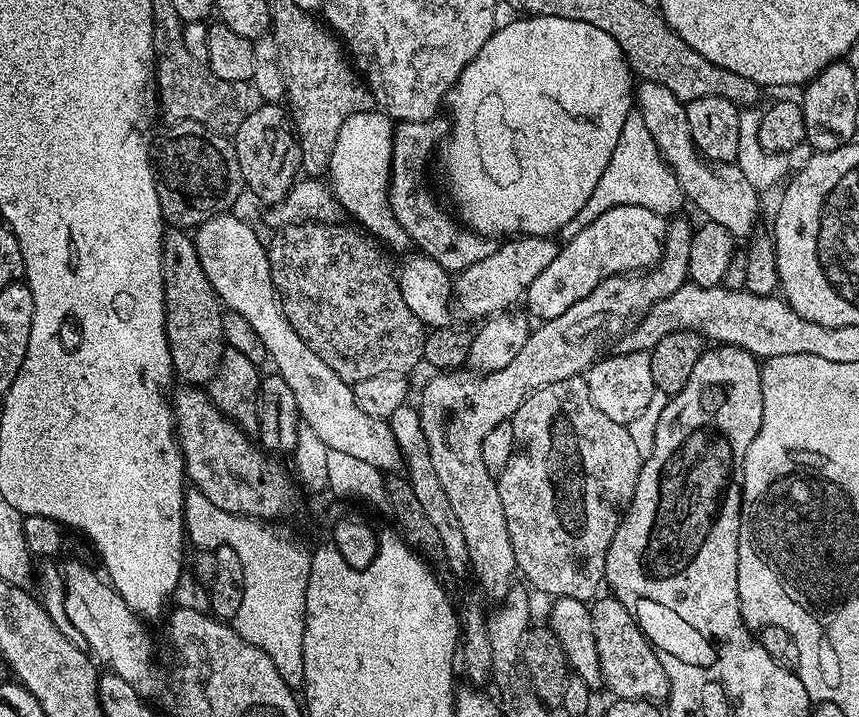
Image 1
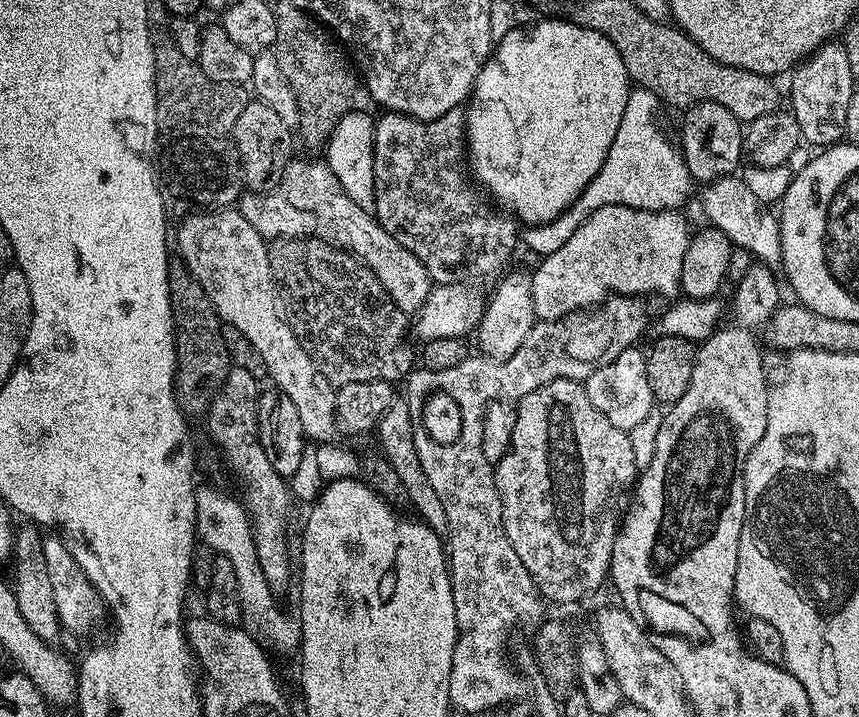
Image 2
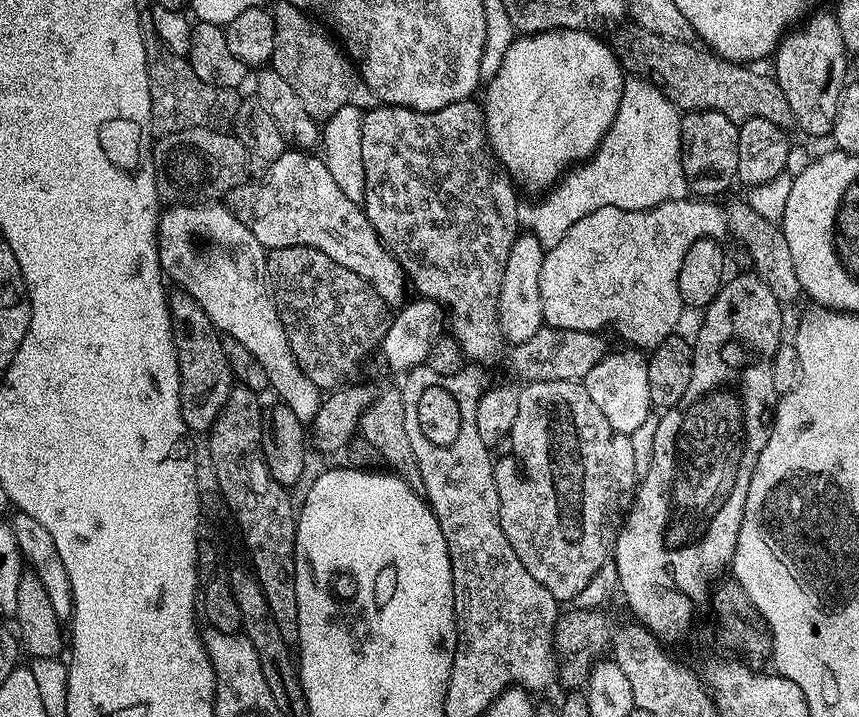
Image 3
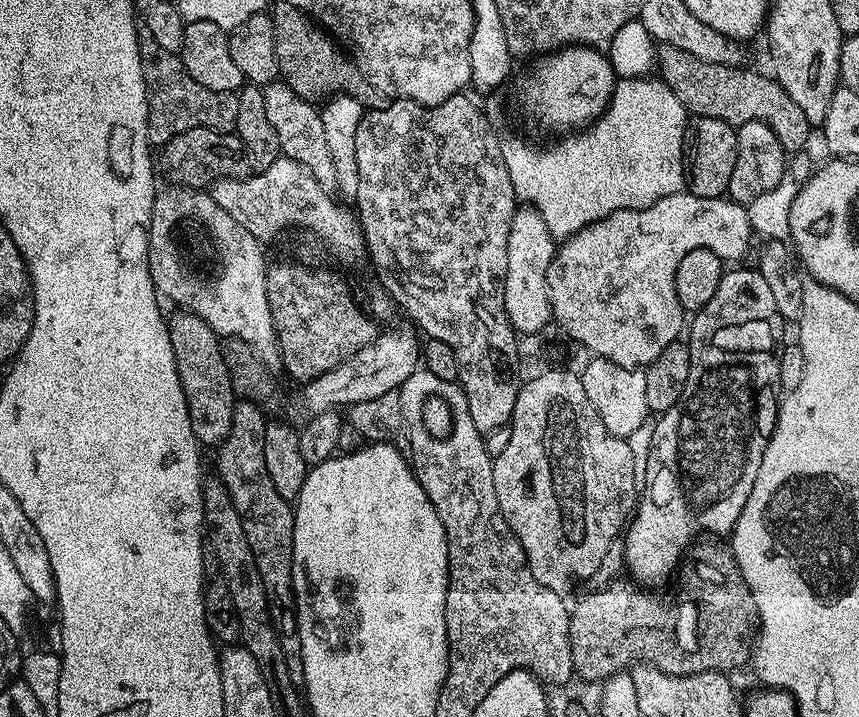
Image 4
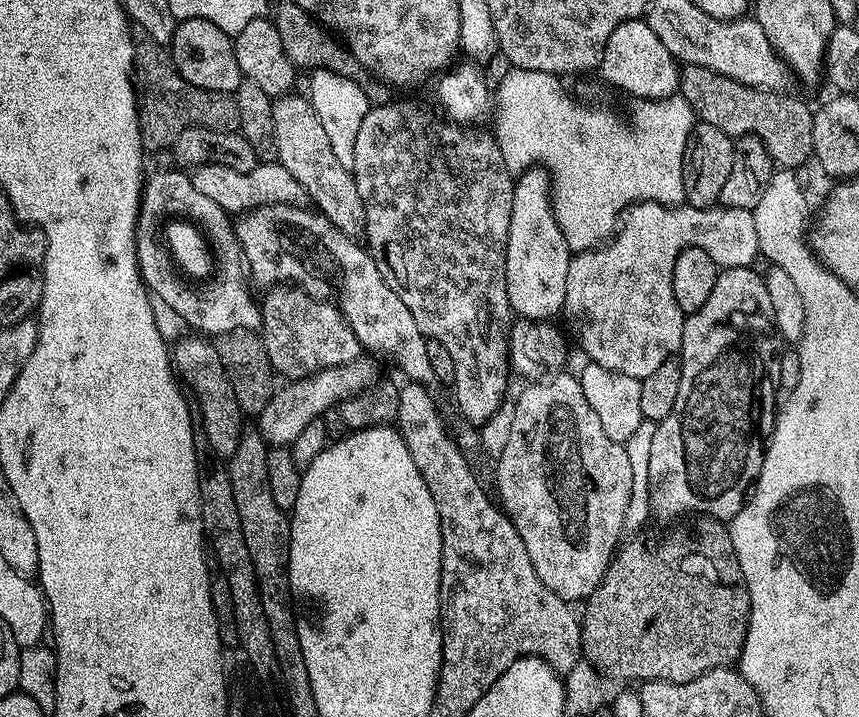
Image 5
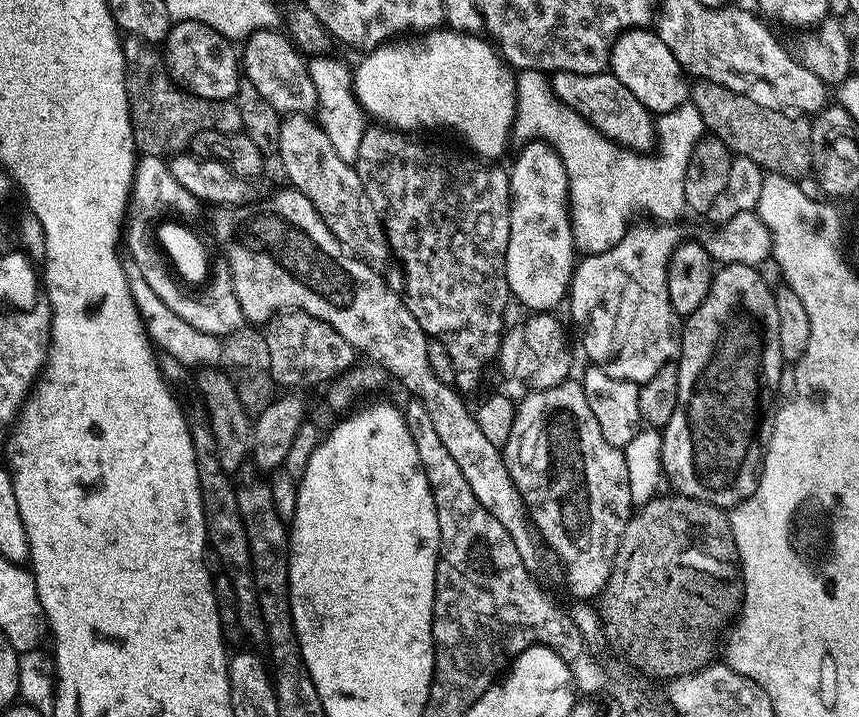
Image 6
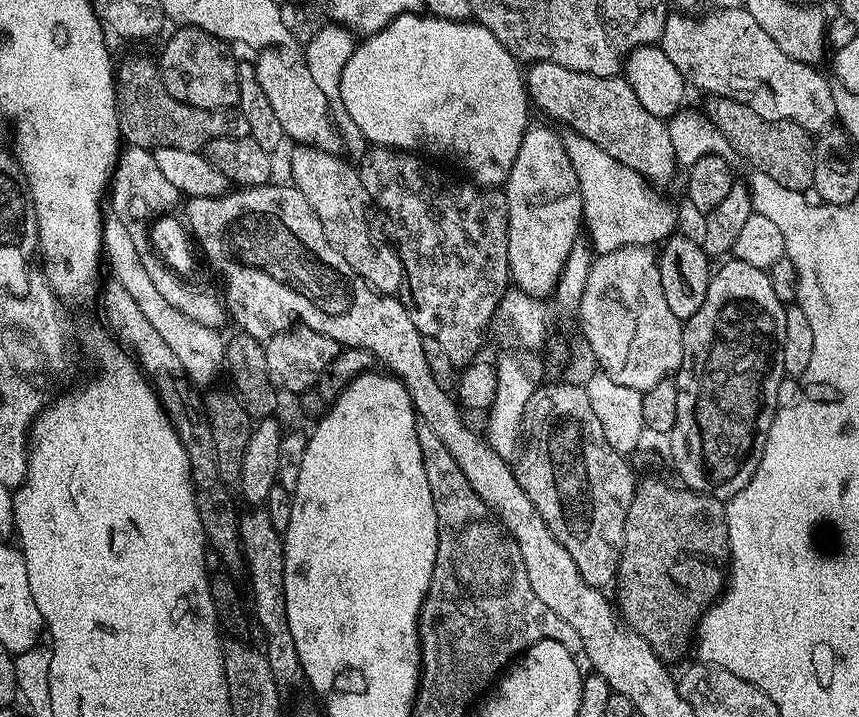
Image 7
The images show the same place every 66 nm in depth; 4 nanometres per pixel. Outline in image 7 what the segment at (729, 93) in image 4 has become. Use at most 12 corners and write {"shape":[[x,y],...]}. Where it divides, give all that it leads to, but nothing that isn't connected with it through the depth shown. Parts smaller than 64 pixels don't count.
{"shape":[[708,96],[706,118],[733,153],[807,193],[813,133]]}

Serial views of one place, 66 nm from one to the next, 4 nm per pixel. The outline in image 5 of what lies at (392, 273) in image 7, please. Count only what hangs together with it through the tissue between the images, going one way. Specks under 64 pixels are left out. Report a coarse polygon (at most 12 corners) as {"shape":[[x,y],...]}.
{"shape":[[307,95],[273,99],[276,160],[321,216],[365,235],[351,171]]}

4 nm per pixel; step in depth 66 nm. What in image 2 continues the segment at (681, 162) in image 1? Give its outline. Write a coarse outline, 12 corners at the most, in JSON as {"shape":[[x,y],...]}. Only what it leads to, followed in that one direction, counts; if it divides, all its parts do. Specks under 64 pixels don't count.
{"shape":[[739,175],[705,183],[709,225],[761,264],[782,258],[777,213]]}

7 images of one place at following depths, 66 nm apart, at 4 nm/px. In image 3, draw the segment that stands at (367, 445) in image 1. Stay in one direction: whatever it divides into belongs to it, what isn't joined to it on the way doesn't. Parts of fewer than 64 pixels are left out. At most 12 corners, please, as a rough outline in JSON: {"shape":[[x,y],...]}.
{"shape":[[223,203],[161,211],[161,273],[242,342],[305,426],[268,252]]}

